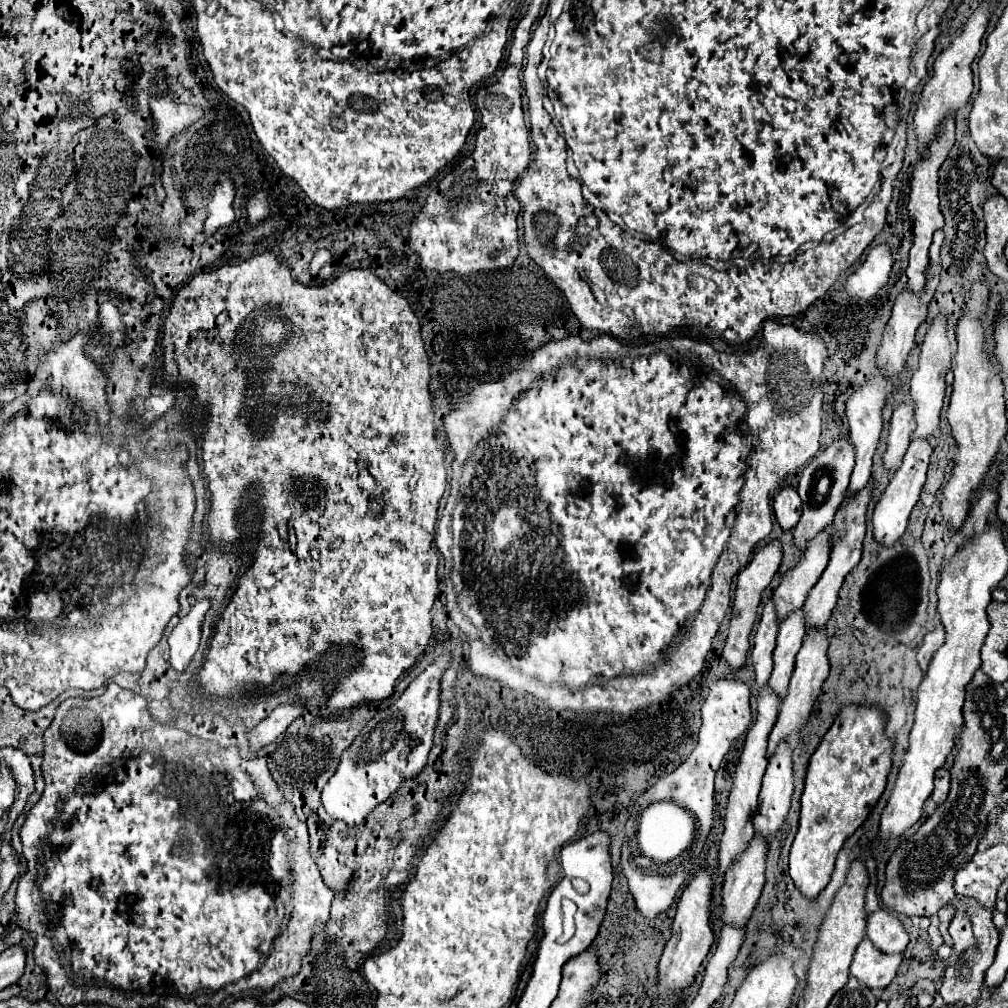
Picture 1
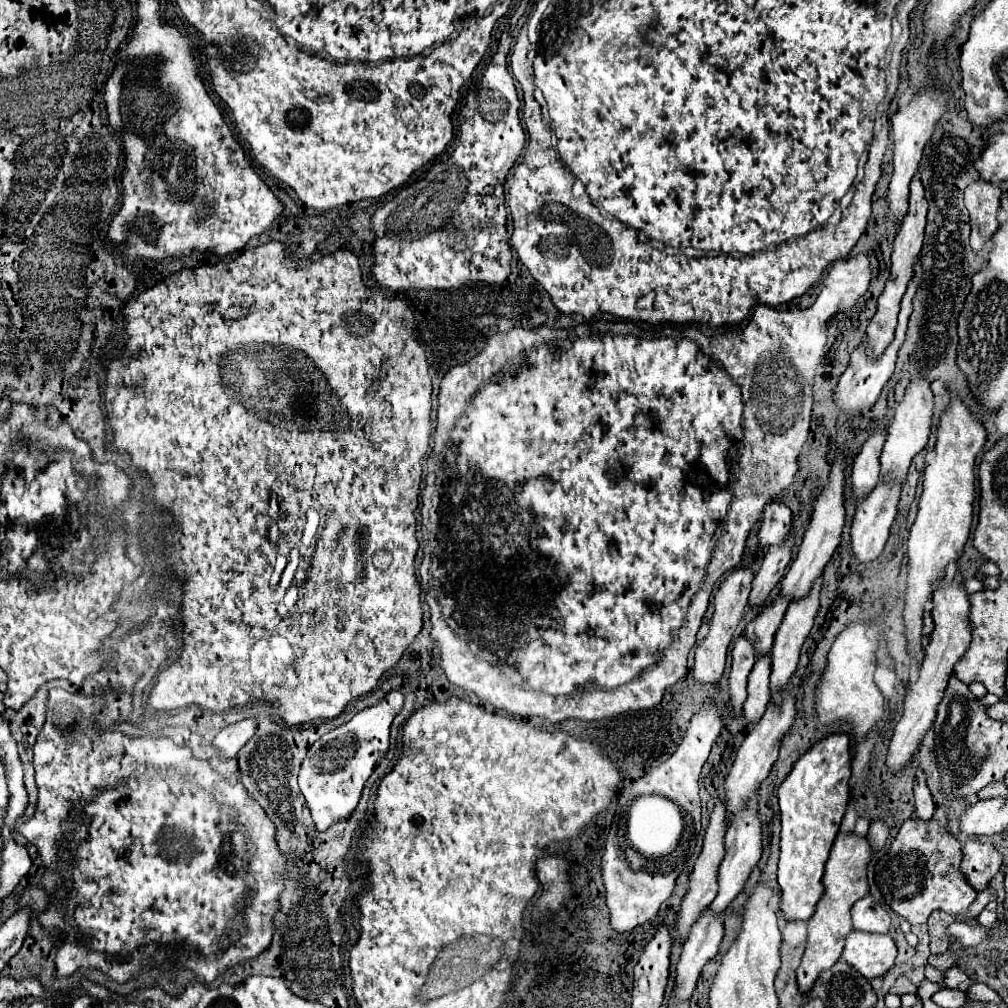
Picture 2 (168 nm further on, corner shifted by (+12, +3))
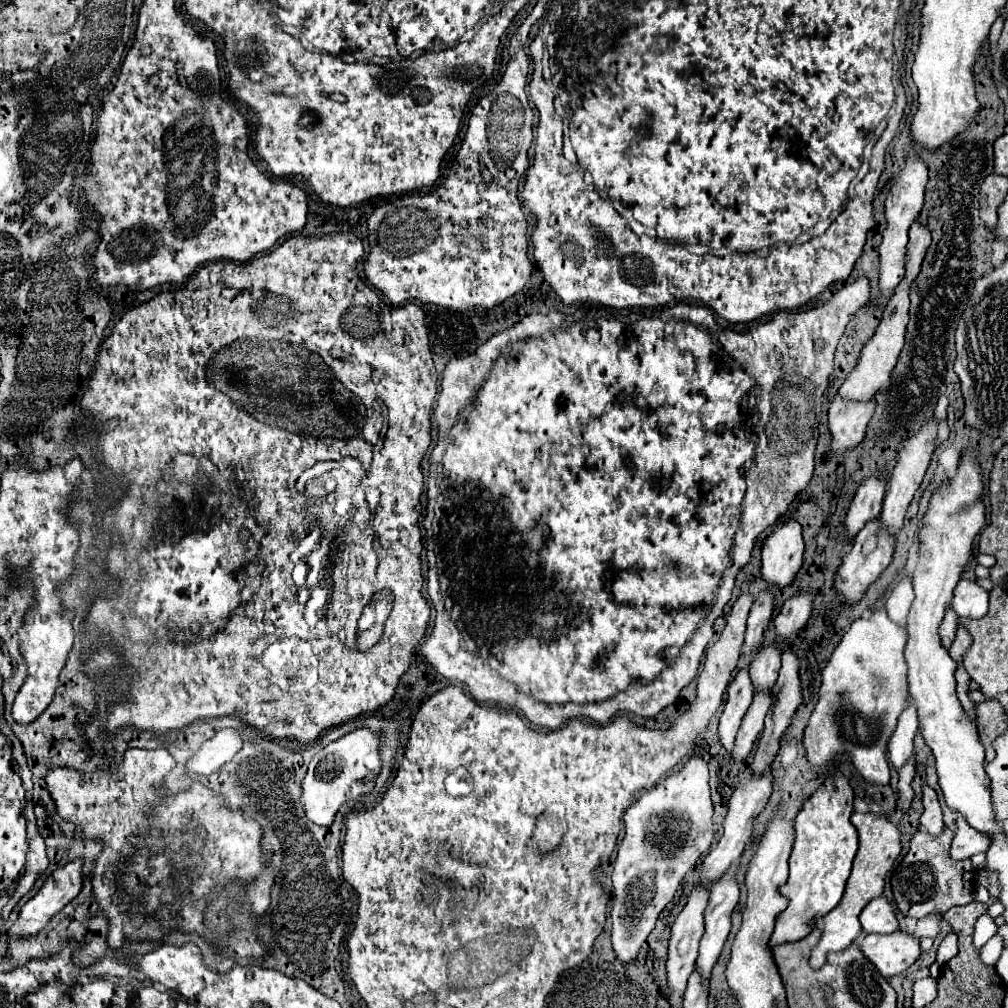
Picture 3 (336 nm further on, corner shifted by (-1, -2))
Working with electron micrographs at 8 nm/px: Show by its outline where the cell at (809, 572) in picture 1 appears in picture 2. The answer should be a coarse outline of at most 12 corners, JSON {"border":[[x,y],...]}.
{"border":[[778,594],[746,626],[756,656],[772,648],[790,602]]}

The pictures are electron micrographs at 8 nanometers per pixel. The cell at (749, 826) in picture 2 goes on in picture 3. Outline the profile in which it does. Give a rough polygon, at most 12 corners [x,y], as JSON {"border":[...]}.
{"border":[[735,871],[711,887],[697,971],[711,969],[731,929],[739,901]]}

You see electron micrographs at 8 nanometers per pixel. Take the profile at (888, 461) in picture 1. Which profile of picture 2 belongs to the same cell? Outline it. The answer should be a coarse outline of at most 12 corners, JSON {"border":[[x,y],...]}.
{"border":[[886,428],[874,432],[854,458],[852,488],[858,500],[880,480]]}

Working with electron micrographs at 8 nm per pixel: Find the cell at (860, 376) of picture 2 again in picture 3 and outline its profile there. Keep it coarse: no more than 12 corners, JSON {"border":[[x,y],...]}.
{"border":[[839,395],[829,405],[831,449],[843,455],[865,437],[875,401]]}

